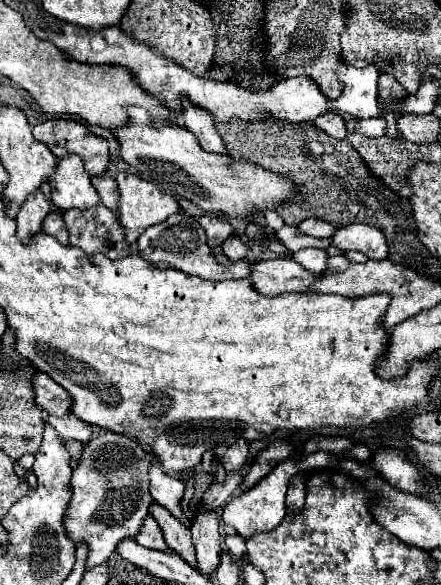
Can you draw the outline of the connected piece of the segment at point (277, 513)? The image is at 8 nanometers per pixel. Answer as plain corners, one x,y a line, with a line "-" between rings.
317,451
307,455
305,458
296,459
285,459
281,461
267,477
261,479
259,485
255,485
253,489
233,497
225,507
223,507
223,523
225,525
231,525
235,527
235,531
241,535
241,537
251,537
255,533
261,533
261,531
269,531
269,529
275,529
285,513
287,513
287,507
285,507
285,495
287,495
287,487
289,487
289,479
297,473
297,471
310,471
315,472
321,467
329,467
329,465
335,465
337,461
341,461
343,457
337,457
337,455
331,455
327,451

